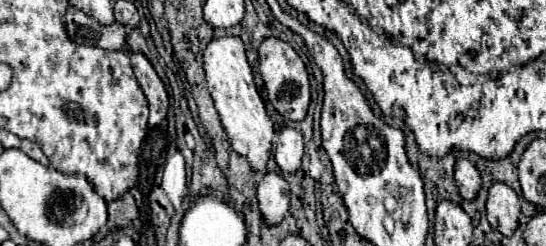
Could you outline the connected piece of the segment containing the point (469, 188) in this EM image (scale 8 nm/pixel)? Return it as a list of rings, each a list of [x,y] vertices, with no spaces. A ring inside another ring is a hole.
[[[459,159],[455,165],[455,183],[463,199],[471,201],[477,197],[481,189],[481,175],[467,159]]]

